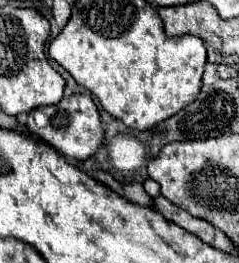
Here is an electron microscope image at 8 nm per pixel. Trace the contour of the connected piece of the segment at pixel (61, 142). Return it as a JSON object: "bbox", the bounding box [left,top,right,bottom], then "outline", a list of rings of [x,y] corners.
{"bbox":[27,94,103,162],"outline":[[[73,94],[69,98],[63,98],[57,106],[43,106],[41,110],[47,114],[49,124],[45,128],[39,128],[33,122],[33,112],[29,112],[27,126],[35,136],[47,140],[63,156],[83,162],[99,150],[99,146],[103,142],[103,126],[101,126],[101,120],[99,120],[99,110],[97,110],[97,106],[95,106],[95,102],[89,94]]]}

